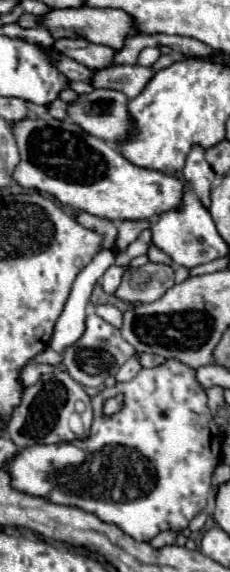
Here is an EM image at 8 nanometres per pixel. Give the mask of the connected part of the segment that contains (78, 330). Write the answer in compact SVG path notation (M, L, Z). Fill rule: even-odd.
M102 249L84 271L74 281L74 287L70 291L70 297L64 305L64 311L54 327L54 335L50 341L50 347L58 353L72 347L86 329L86 307L90 303L90 293L96 281L104 275L104 271L114 265L116 255L108 249Z

